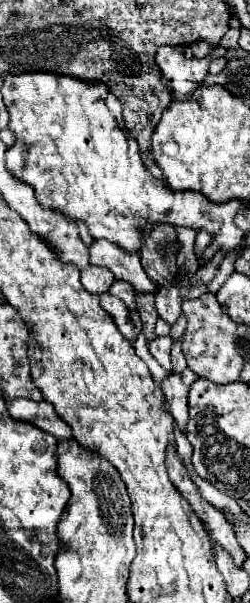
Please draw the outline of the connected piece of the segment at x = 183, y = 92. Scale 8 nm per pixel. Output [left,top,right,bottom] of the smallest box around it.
[155,45,225,99]

